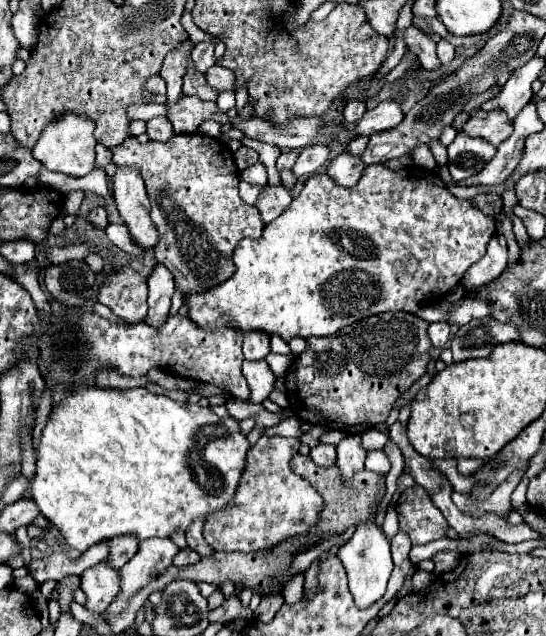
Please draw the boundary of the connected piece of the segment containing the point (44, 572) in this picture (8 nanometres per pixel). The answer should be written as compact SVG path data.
M52 552L40 560L30 560L28 570L32 574L32 578L42 584L46 580L60 580L66 574L82 574L84 572L84 564L82 564L82 556L78 560L68 560L68 556L64 552Z

